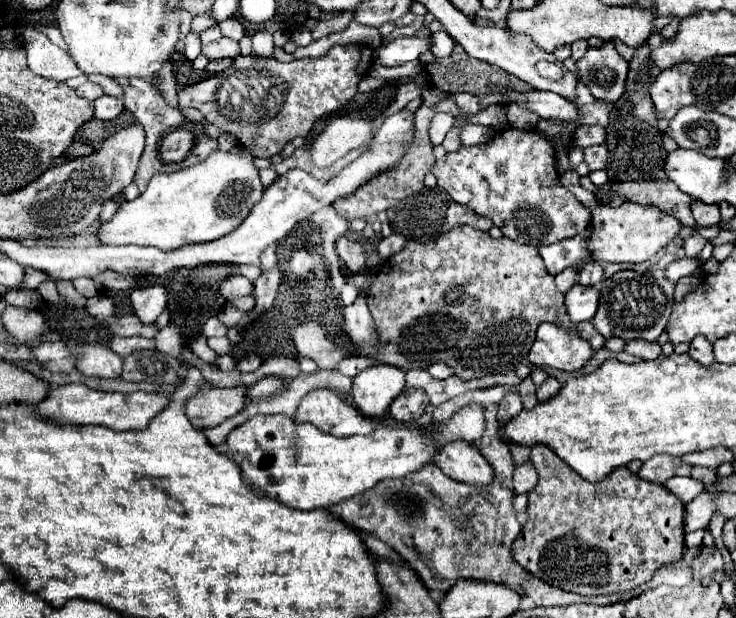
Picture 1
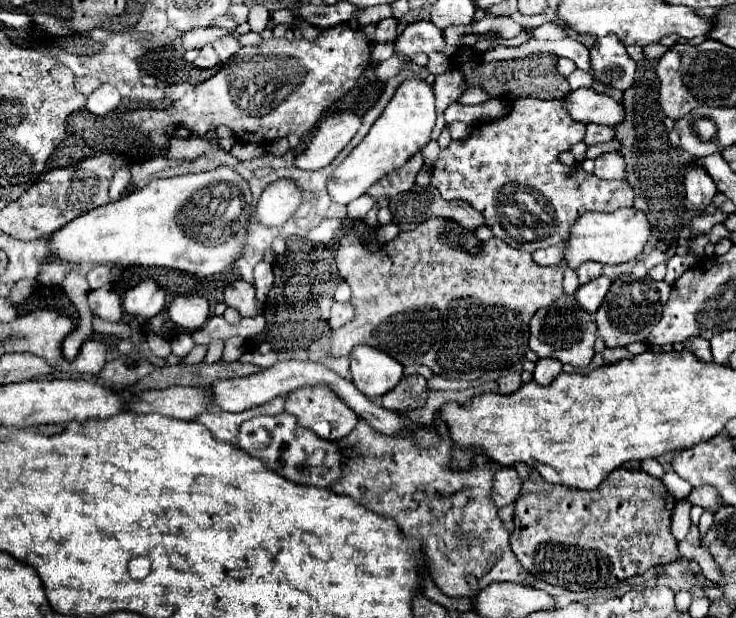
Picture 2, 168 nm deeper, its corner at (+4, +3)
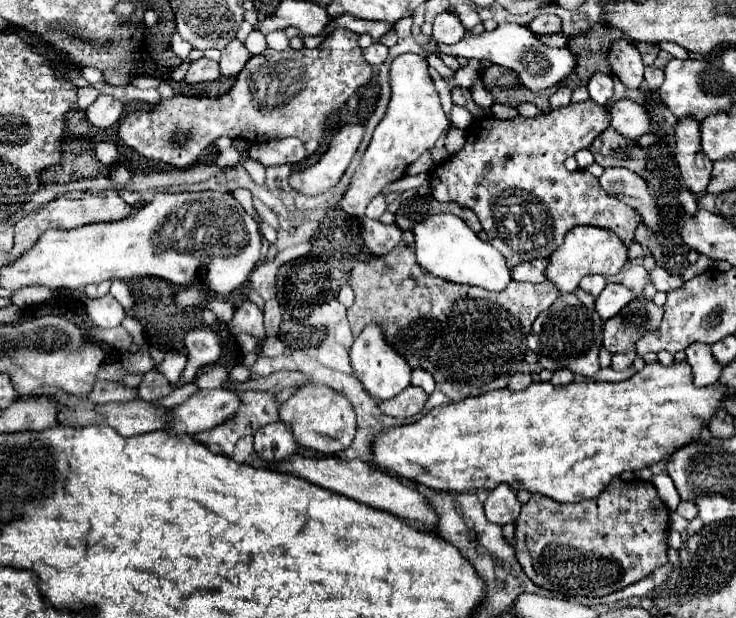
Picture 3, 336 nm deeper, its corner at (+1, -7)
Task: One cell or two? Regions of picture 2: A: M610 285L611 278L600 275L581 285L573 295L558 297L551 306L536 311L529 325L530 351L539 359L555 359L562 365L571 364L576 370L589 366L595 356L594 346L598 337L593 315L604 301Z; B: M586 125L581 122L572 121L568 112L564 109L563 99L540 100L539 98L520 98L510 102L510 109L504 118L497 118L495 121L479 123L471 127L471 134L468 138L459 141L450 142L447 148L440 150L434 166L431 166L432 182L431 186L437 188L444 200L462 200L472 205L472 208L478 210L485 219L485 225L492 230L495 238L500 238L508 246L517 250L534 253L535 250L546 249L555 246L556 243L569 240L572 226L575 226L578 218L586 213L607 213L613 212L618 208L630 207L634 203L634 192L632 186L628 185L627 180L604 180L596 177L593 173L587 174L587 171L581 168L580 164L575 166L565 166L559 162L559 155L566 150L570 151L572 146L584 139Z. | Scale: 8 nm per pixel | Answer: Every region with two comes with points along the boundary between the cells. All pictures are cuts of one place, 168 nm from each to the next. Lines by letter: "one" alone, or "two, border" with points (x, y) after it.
A: two, border (573, 294), (577, 304), (592, 315)
B: one

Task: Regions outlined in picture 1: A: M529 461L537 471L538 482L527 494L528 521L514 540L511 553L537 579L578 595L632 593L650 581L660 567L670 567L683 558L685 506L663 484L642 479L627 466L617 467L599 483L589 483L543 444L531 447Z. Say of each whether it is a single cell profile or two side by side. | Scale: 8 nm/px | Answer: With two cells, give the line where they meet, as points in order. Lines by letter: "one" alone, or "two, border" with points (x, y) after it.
A: one

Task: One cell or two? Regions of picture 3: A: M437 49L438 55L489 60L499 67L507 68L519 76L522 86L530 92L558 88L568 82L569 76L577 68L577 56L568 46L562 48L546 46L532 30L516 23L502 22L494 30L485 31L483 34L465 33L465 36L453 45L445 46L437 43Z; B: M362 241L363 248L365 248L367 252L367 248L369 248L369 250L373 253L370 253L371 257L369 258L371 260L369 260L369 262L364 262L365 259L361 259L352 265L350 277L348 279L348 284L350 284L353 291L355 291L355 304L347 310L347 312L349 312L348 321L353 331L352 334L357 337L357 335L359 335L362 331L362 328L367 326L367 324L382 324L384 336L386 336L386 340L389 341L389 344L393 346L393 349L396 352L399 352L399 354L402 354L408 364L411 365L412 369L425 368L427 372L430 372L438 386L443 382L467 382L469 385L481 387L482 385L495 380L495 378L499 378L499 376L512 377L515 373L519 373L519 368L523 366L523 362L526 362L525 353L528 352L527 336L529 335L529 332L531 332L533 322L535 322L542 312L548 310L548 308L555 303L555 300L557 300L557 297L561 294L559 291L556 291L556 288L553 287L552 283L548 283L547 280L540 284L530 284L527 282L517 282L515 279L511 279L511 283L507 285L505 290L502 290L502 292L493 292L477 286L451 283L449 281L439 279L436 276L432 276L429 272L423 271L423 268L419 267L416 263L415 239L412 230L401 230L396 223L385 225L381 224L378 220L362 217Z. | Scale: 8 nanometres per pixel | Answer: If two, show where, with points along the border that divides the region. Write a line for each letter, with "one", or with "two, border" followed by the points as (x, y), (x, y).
A: one
B: two, border (404, 231), (399, 241), (390, 251), (384, 255), (371, 256)

